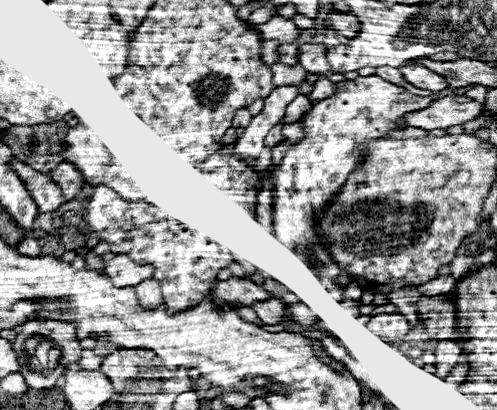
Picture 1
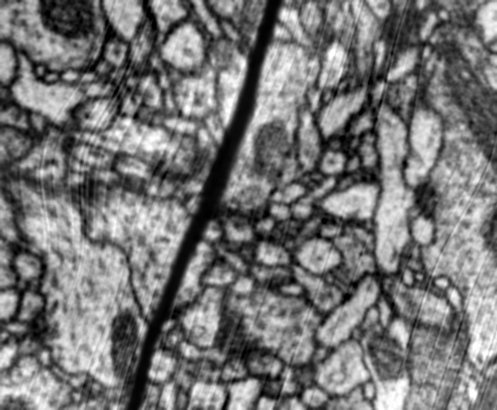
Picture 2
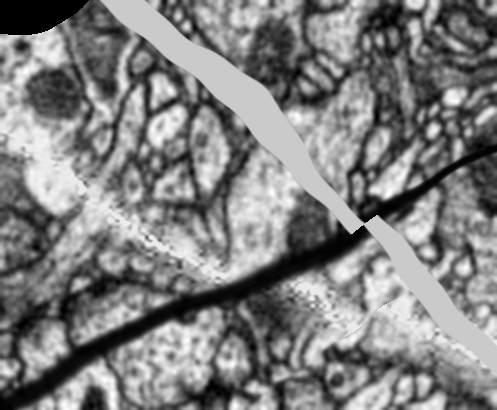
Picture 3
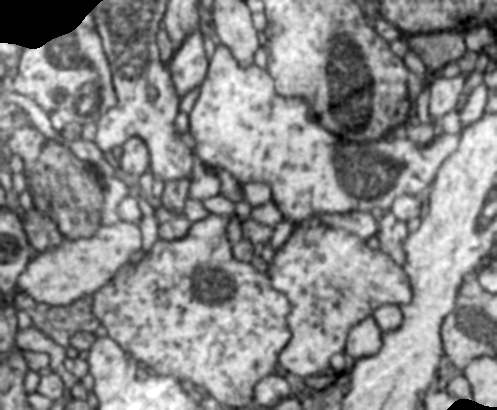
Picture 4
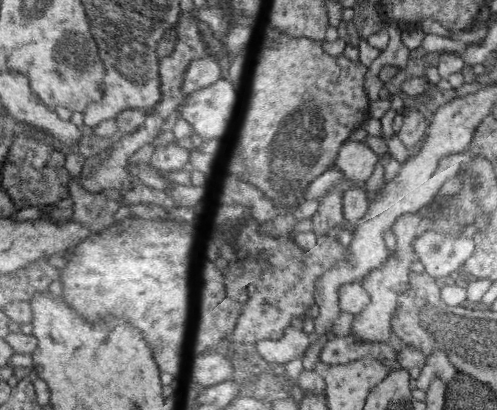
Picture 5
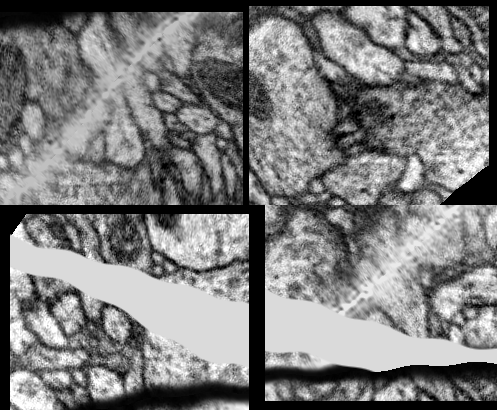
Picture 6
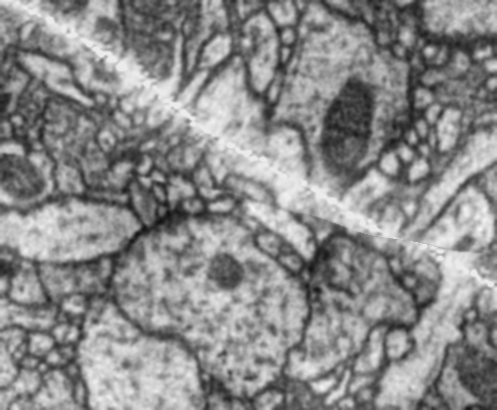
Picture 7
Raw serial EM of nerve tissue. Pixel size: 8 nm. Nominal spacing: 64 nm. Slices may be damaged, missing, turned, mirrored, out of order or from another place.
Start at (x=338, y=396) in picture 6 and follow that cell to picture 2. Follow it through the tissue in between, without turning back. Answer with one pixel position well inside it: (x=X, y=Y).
(x=196, y=96)

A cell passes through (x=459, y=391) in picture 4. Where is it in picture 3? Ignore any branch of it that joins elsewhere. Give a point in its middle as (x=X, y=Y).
(x=405, y=394)

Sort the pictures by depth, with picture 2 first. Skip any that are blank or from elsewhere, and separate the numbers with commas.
2, 3, 6, 5, 7, 1, 4

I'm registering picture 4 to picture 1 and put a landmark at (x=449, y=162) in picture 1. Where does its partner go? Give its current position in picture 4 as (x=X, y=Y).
(x=297, y=37)

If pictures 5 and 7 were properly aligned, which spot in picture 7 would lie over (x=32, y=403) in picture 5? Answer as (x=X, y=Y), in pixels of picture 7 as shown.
(x=62, y=392)

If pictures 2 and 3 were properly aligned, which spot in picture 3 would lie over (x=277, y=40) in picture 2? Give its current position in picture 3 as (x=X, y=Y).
(x=313, y=112)

